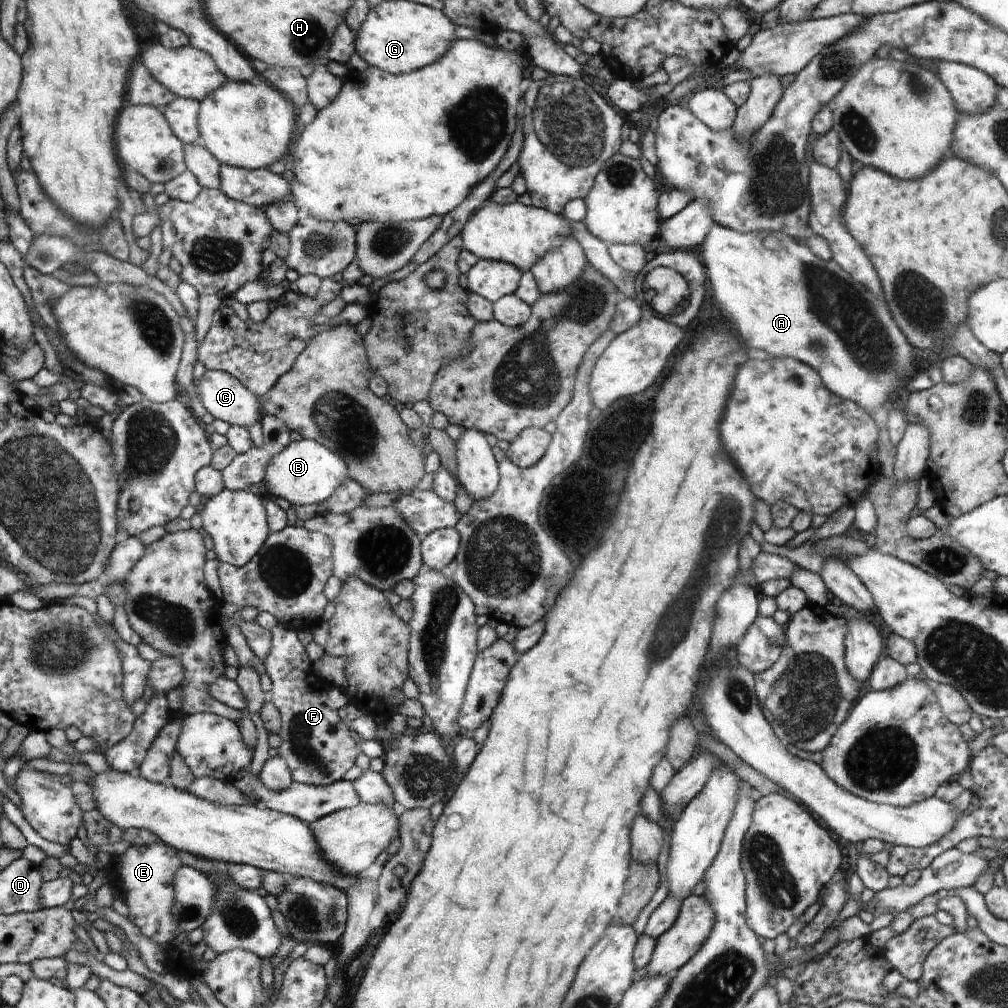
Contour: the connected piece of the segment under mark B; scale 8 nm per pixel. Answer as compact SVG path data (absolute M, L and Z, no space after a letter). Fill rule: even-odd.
M312 439L292 441L284 450L270 457L264 466L262 478L266 495L284 498L292 506L296 504L322 504L330 498L336 487L347 476L345 461L325 445Z

